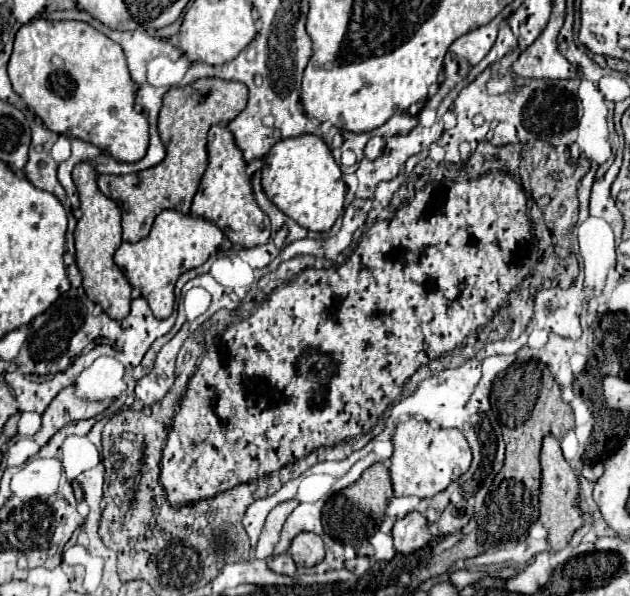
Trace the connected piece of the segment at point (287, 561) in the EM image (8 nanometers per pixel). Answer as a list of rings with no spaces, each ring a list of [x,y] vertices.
[[[287,552],[269,558],[269,568],[271,568],[273,572],[285,574],[285,576],[293,576],[293,574],[295,574],[295,562],[293,562],[293,558],[291,558]]]

